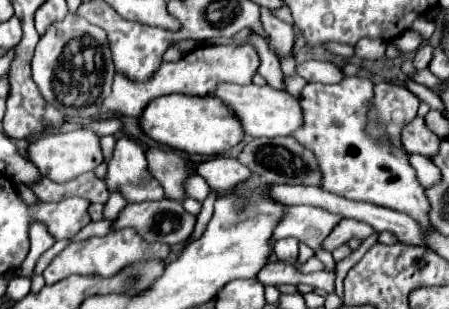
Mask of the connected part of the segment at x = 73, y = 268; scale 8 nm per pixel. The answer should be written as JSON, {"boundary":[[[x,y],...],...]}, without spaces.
{"boundary":[[[130,228],[124,230],[114,230],[102,238],[90,238],[84,242],[76,242],[76,244],[68,244],[50,264],[48,268],[42,272],[46,284],[56,284],[64,278],[68,278],[70,274],[100,274],[100,276],[114,276],[114,272],[118,272],[118,268],[124,268],[128,264],[132,264],[134,260],[146,260],[146,258],[166,258],[168,256],[170,246],[166,244],[148,244],[144,242],[136,232],[132,232]]]}

